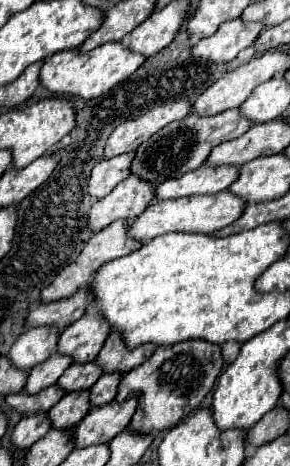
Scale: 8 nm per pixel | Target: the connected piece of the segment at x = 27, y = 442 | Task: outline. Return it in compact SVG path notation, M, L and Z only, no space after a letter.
M37 414L29 418L21 418L15 430L11 432L11 444L17 450L29 450L39 438L49 432L49 418L47 414Z

